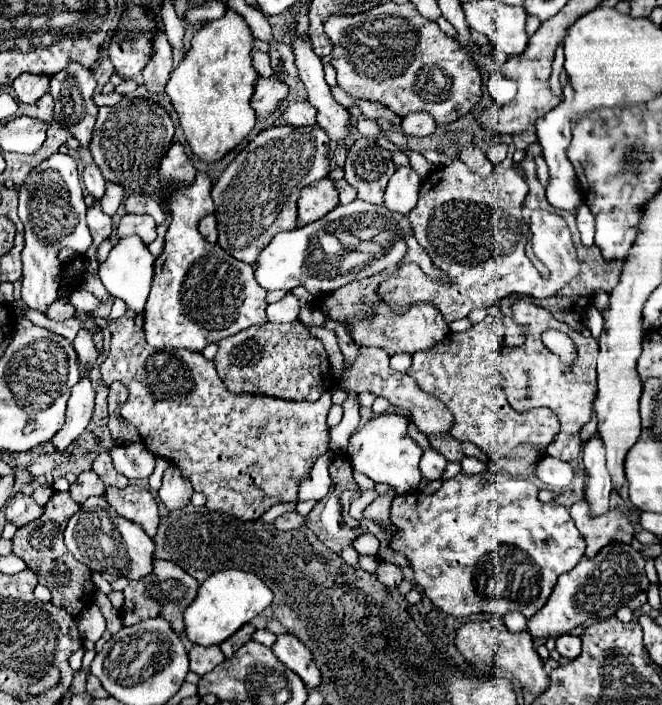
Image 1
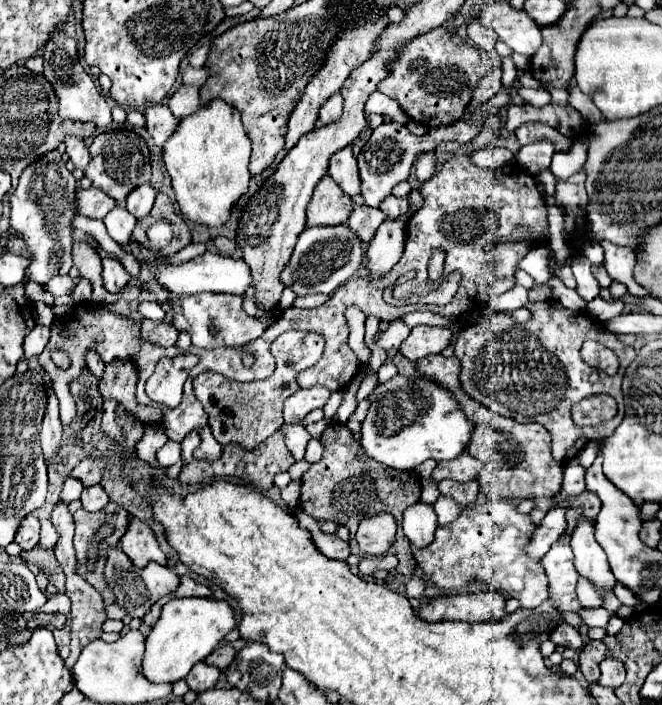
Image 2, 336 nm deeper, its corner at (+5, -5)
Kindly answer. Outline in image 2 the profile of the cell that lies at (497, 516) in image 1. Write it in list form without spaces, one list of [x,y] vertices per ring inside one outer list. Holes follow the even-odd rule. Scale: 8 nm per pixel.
[[[486,499],[482,505],[464,507],[462,513],[446,527],[436,529],[436,537],[428,547],[410,547],[416,565],[438,587],[460,591],[474,581],[486,581],[502,593],[518,599],[524,609],[538,607],[548,599],[548,577],[538,559],[528,557],[526,545],[536,525],[530,515],[522,515],[518,505]]]

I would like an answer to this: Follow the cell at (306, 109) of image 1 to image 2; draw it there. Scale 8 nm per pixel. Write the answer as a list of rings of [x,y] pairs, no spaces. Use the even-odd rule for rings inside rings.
[[[336,93],[332,95],[326,103],[320,105],[320,111],[318,111],[318,123],[330,123],[330,121],[336,121],[342,113],[342,95]]]

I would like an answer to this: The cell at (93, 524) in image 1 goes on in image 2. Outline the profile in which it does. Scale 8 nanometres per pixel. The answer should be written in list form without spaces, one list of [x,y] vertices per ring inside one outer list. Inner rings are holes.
[[[108,545],[108,555],[106,555],[106,567],[104,567],[104,579],[108,583],[108,587],[114,591],[116,595],[116,603],[126,609],[128,615],[132,617],[138,617],[142,619],[148,609],[162,597],[174,593],[178,589],[178,575],[174,575],[168,567],[164,565],[158,565],[156,561],[150,561],[148,565],[144,567],[136,567],[132,565],[132,561],[126,557],[126,553],[116,545],[116,547],[110,547]]]

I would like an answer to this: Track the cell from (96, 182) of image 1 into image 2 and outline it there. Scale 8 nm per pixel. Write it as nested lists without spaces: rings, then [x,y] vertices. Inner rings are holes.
[[[66,137],[64,143],[66,143],[66,153],[68,153],[70,161],[74,163],[74,167],[84,171],[88,167],[88,163],[90,163],[90,153],[88,153],[84,141],[76,139],[76,137]]]

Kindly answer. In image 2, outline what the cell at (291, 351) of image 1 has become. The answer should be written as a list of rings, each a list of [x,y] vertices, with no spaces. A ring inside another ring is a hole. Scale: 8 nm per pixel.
[[[294,329],[294,331],[282,333],[270,345],[270,351],[276,359],[276,369],[268,379],[254,381],[254,383],[240,383],[240,381],[224,379],[220,373],[214,373],[214,371],[204,371],[194,377],[194,393],[202,403],[204,411],[208,413],[210,417],[208,425],[220,445],[236,441],[244,449],[254,449],[256,445],[260,445],[264,439],[268,439],[274,431],[282,427],[282,421],[280,421],[282,403],[300,389],[296,383],[298,373],[314,365],[324,353],[324,337],[320,337],[314,331]]]

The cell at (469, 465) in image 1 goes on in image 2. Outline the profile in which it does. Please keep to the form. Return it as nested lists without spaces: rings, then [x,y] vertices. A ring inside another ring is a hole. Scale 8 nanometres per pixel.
[[[440,495],[434,503],[434,511],[438,515],[438,525],[448,525],[448,521],[454,521],[456,513],[460,513],[460,505],[452,501],[452,497]]]

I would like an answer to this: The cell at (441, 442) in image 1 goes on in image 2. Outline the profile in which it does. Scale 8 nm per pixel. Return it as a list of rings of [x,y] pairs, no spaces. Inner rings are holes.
[[[444,479],[444,481],[440,481],[438,489],[440,489],[440,493],[452,497],[460,505],[472,505],[476,495],[478,495],[478,491],[480,491],[480,483],[474,481],[474,479],[472,481],[464,481],[464,483],[452,481],[452,479]]]

